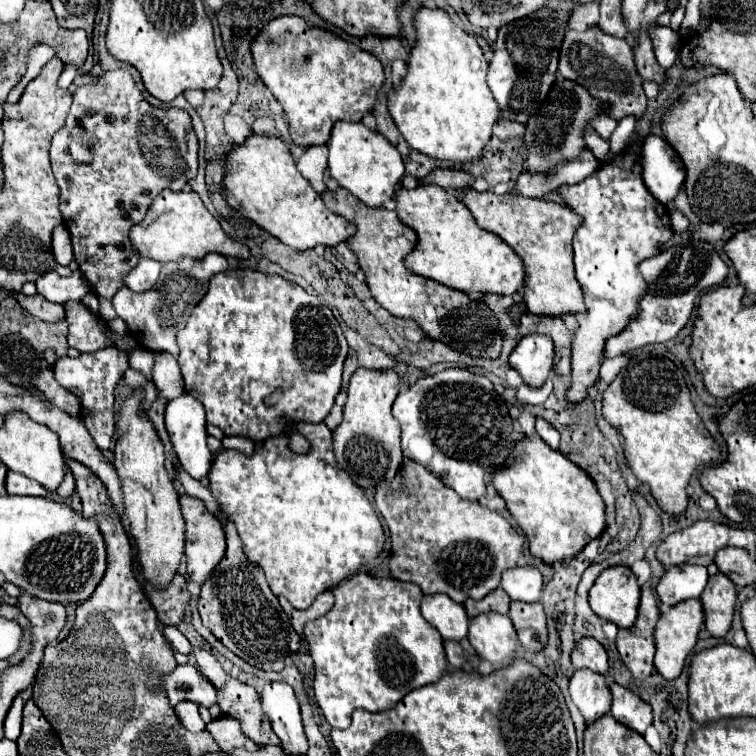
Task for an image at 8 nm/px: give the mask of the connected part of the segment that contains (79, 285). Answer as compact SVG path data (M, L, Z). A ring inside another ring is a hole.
M48 270L36 280L35 284L38 286L38 292L46 300L58 304L64 304L68 300L82 300L82 296L88 292L86 280L84 276L80 276L80 272L68 278L60 278L54 270Z

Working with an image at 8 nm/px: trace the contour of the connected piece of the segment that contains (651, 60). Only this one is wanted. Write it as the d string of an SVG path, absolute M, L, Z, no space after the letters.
M640 30L638 34L640 36L638 36L638 44L634 46L634 60L636 60L640 76L644 80L656 80L656 82L664 84L666 82L664 68L660 68L656 58L654 58L654 50L652 50L652 42L650 42L648 32Z

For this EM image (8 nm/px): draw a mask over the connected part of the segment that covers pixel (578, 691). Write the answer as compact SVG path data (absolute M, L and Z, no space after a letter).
M588 668L576 670L570 680L570 696L588 724L610 712L610 688L606 684L606 678L598 672L592 672Z

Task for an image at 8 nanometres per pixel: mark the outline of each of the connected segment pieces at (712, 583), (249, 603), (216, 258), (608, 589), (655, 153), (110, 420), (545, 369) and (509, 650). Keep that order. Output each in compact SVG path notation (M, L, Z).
M722 572L708 578L708 584L700 596L704 606L704 624L712 636L726 636L732 624L734 604L736 604L736 588L728 576Z
M174 462L174 468L178 472L178 480L184 486L184 490L190 496L200 498L206 504L206 508L222 522L222 528L226 532L226 554L200 586L198 612L200 612L202 624L230 652L234 652L248 664L260 670L282 670L284 660L300 648L300 636L290 626L288 616L278 604L278 598L270 592L270 586L264 578L264 570L246 558L244 544L236 532L234 522L226 514L222 514L222 508L218 500L212 496L212 492L200 480L194 480L192 476L188 476L178 462Z
M210 252L200 260L180 258L176 262L166 262L162 264L162 272L158 278L162 282L158 282L152 290L138 294L124 286L116 292L116 296L112 298L112 304L118 316L128 324L128 328L152 328L152 332L156 334L156 352L168 352L168 354L174 354L174 358L178 358L178 346L176 346L178 330L184 328L192 308L208 292L210 276L224 270L228 270L228 260L216 252Z
M628 566L606 568L590 588L590 608L618 628L632 628L640 604L640 584Z
M648 136L642 148L642 178L646 188L662 204L672 202L686 178L680 156L660 136Z
M116 347L100 349L100 352L90 352L90 354L80 354L78 358L62 356L56 362L56 368L54 368L56 380L64 388L72 388L72 386L80 388L82 392L80 418L84 420L90 436L94 438L100 450L110 448L112 434L114 434L114 389L128 368L128 356Z
M546 334L524 336L510 354L510 366L520 372L528 386L540 388L548 376L554 362L554 344Z
M496 612L480 614L470 620L468 640L472 648L494 666L502 666L514 658L518 636L508 616Z

